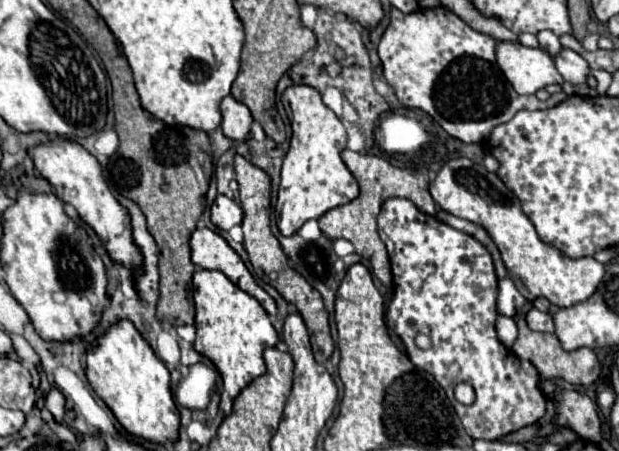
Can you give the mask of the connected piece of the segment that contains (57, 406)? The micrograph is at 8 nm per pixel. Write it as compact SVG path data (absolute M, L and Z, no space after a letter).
M53 388L45 397L45 407L52 413L57 423L63 422L65 414L65 398L63 394Z

